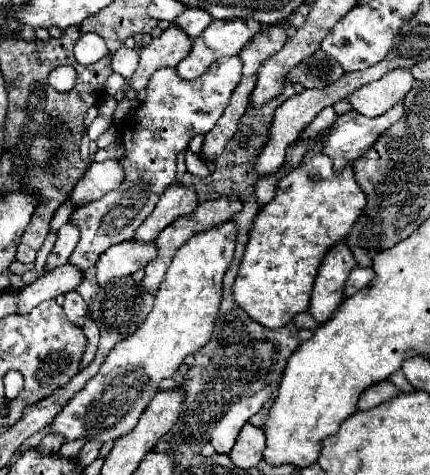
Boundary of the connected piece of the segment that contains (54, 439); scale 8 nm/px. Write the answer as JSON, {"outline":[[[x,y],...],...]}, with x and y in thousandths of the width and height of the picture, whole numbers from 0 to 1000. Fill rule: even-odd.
{"outline":[[[109,914],[95,935],[91,935],[91,947],[100,947],[105,956],[119,956],[119,952],[133,952],[142,939],[147,939],[147,922],[137,914]]]}

